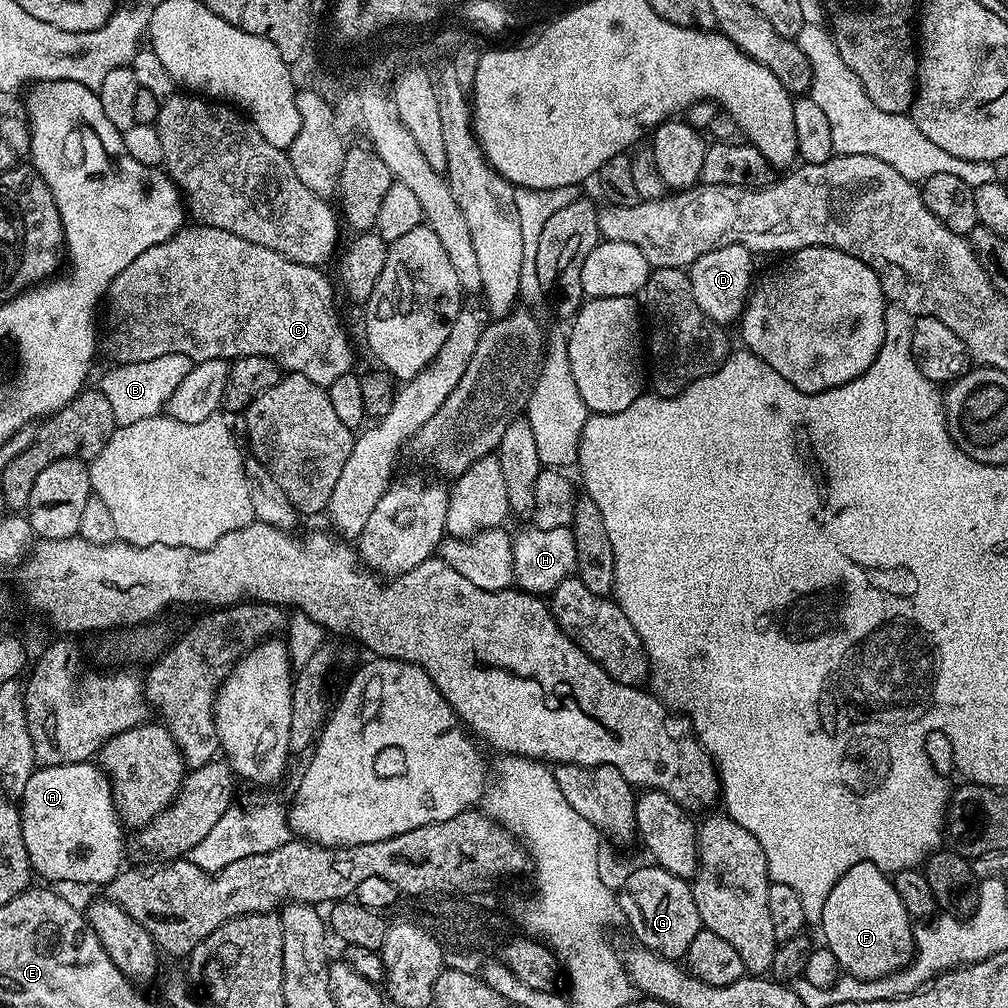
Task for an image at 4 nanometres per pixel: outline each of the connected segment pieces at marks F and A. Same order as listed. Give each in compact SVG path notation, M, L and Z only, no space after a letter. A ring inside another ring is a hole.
M870 862L850 866L838 878L818 925L824 931L823 943L833 952L839 967L860 982L877 980L901 972L916 950L914 921L909 916L889 873Z
M95 763L37 767L26 782L18 807L22 842L37 877L107 886L120 875L125 829L112 804L111 783Z

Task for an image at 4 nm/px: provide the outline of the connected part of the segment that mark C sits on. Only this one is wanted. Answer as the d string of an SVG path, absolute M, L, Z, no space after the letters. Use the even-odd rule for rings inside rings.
M199 222L181 227L169 240L161 244L150 246L138 258L126 266L112 279L106 293L106 308L108 304L108 329L102 332L102 352L116 364L133 364L146 362L150 358L163 356L189 356L194 362L202 360L231 361L237 356L265 356L279 364L285 373L305 376L310 382L327 386L334 382L334 378L342 378L342 374L353 371L352 344L348 341L348 332L340 325L340 316L336 313L336 296L332 293L332 284L323 276L319 267L311 264L299 264L266 246L258 246L254 242L246 242L246 238L238 238L238 234L230 234L230 230L218 230L208 224Z

